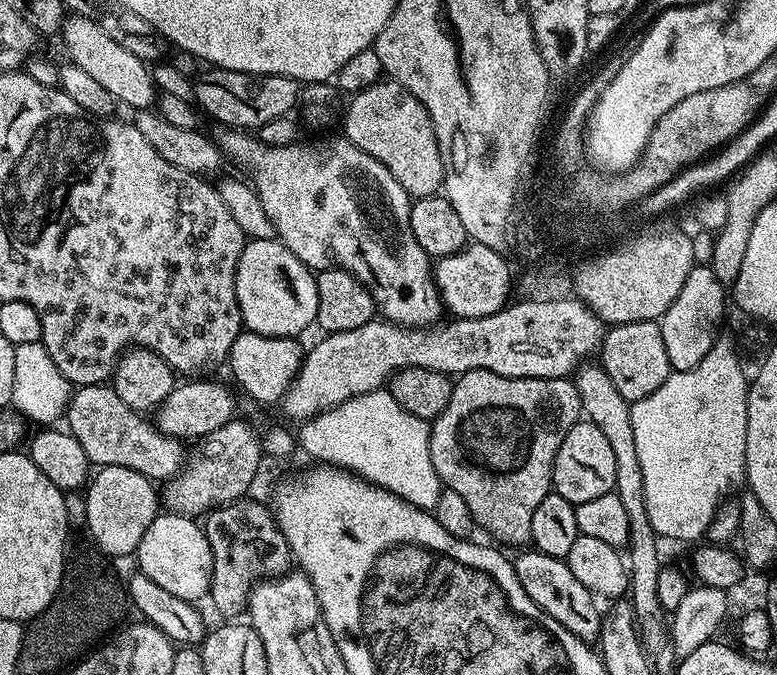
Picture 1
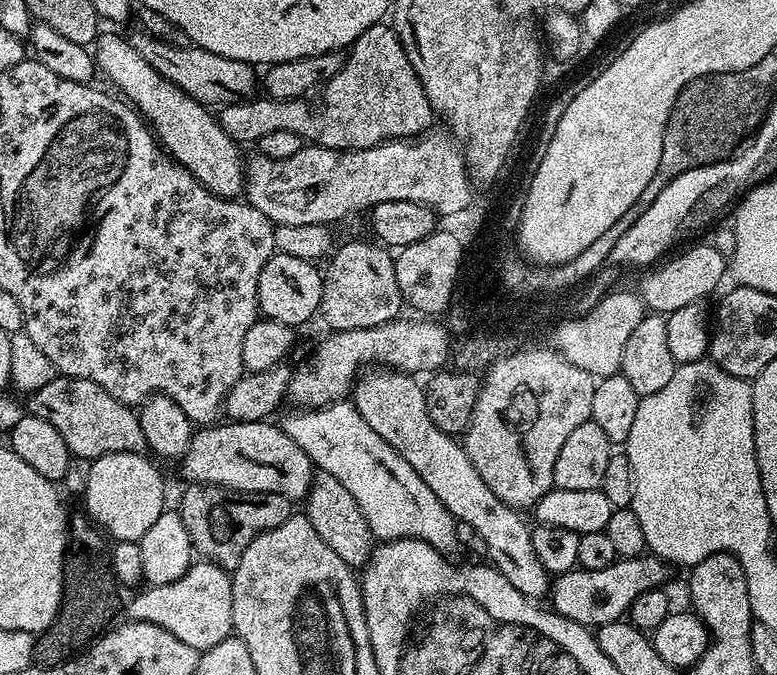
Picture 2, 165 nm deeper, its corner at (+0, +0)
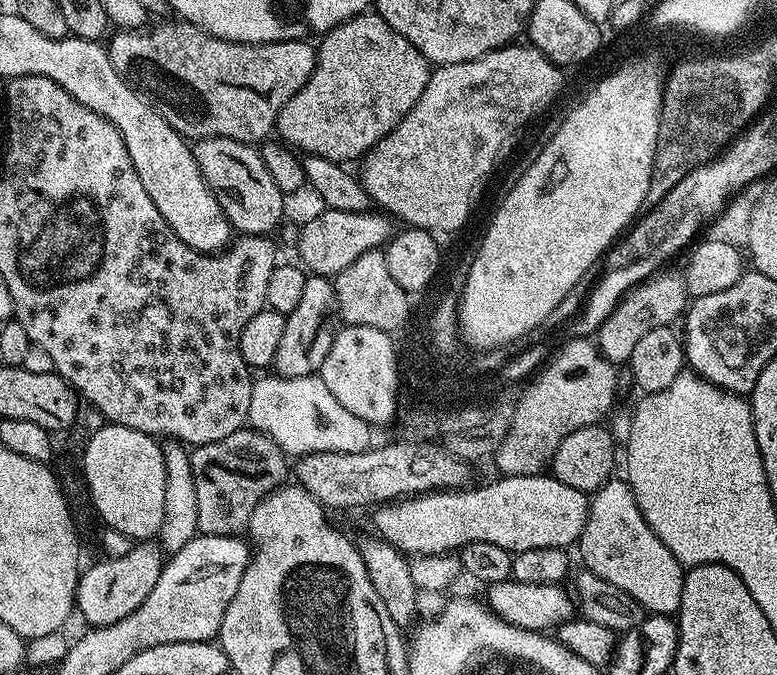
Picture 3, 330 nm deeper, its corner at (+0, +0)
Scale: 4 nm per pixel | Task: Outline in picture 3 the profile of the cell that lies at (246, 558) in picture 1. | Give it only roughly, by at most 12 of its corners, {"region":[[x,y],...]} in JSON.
{"region":[[245,426],[191,449],[198,526],[243,533],[287,483],[283,448]]}

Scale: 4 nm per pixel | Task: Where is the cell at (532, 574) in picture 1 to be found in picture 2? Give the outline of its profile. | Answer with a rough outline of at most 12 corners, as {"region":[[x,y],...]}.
{"region":[[358,376],[352,403],[528,599],[552,580],[523,515],[494,494],[423,387]]}

